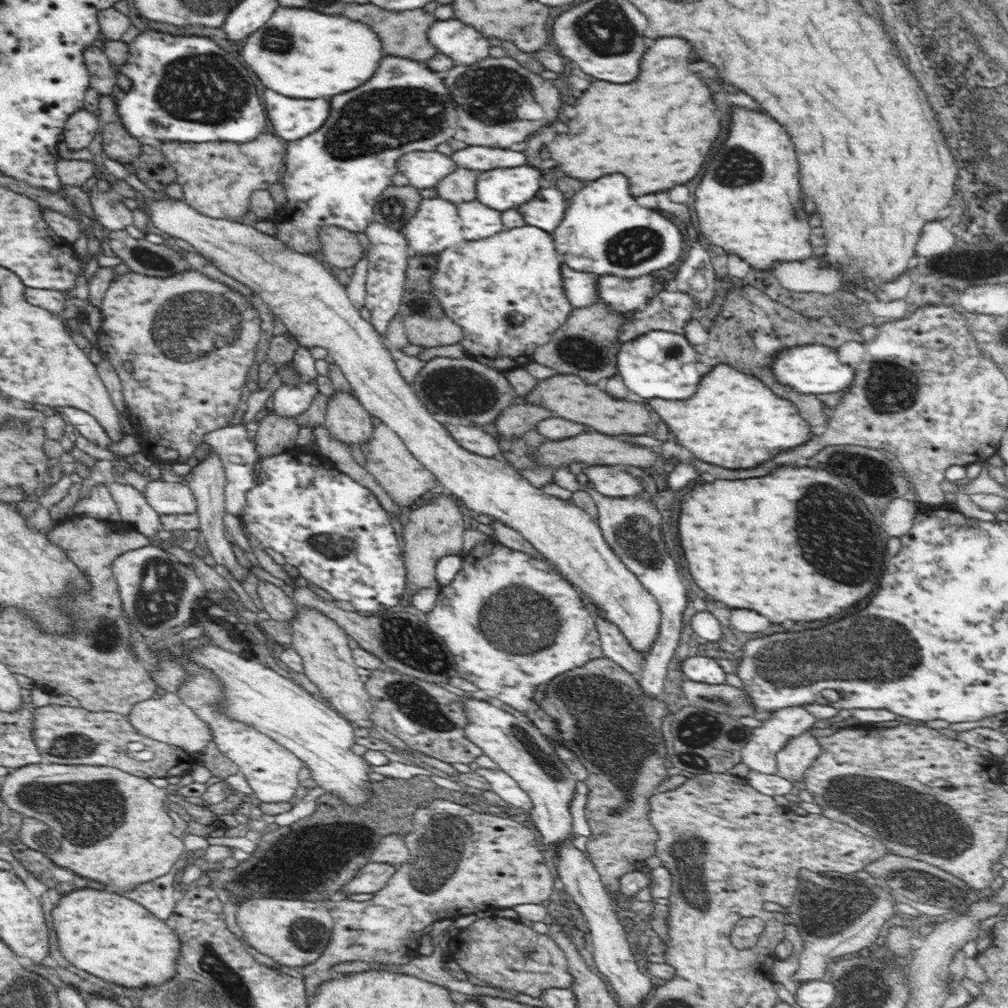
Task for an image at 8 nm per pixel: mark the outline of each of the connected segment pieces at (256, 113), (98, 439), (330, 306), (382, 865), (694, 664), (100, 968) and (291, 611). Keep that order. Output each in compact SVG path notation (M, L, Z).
M142 30L128 44L127 64L120 66L118 72L128 76L132 85L130 90L123 91L116 84L111 96L116 101L122 123L132 136L155 138L161 142L204 143L219 140L242 144L256 140L260 134L266 133L266 128L269 130L266 111L258 98L250 68L246 68L210 38Z
M62 407L60 412L84 438L97 444L100 449L107 450L112 446L113 441L107 431L88 412L72 407Z
M146 199L150 209L148 217L156 228L163 230L171 237L186 240L220 271L247 286L253 294L258 294L274 316L282 320L287 332L297 340L299 346L324 348L330 358L341 368L363 408L396 432L396 435L408 447L409 452L429 472L432 472L433 476L436 476L446 492L462 500L470 510L479 514L487 514L520 532L520 535L528 540L543 558L549 560L573 586L576 586L589 598L589 602L597 608L599 614L603 616L603 620L611 622L620 630L634 650L645 655L652 648L652 644L660 632L659 604L654 596L643 587L638 577L626 568L610 545L604 541L602 529L598 527L597 520L574 505L572 499L563 500L536 488L501 457L487 458L462 448L445 426L435 420L433 414L419 402L413 385L406 383L406 380L400 375L396 362L390 355L389 343L374 329L370 321L362 318L358 308L350 301L344 285L330 274L320 261L307 254L294 252L275 236L262 233L250 225L230 219L204 216L183 199L166 201Z
M370 862L358 869L358 874L352 882L348 882L338 897L345 898L344 895L353 894L375 894L386 886L388 880L396 874L397 866L386 864L385 862Z
M706 655L687 657L681 664L682 672L693 682L725 684L727 672L716 659Z
M82 888L62 895L52 910L60 952L76 968L126 988L160 986L178 974L180 939L146 908L125 896Z
M259 581L257 592L263 610L269 614L269 618L289 624L297 611L296 603L291 600L280 587L266 581Z

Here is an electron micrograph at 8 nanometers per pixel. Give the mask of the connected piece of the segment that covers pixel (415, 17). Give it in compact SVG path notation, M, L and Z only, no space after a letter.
M350 4L346 8L344 16L348 16L350 20L360 20L360 22L368 24L370 28L374 28L374 32L382 40L384 50L388 54L392 54L392 56L426 62L438 54L438 50L426 38L428 28L436 22L436 16L432 12L424 12L424 10L416 10L416 12L390 12L390 10L378 8L374 4Z

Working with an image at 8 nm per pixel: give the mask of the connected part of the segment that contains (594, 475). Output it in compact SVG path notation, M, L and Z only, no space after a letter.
M592 465L582 471L589 479L589 486L608 497L634 497L644 487L636 476L614 465Z

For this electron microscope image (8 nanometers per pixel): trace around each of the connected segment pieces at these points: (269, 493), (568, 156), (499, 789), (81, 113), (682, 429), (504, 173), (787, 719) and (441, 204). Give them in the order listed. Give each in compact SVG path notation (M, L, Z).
M287 452L260 461L254 486L246 493L246 506L240 519L250 535L264 548L282 554L307 582L326 590L335 600L346 600L356 610L376 612L394 608L406 594L406 567L389 514L376 495L344 472L328 468L315 460L305 462Z
M662 37L654 40L654 44L646 48L644 60L640 62L640 80L632 84L608 84L608 82L592 82L590 88L578 98L576 104L576 120L572 120L572 134L560 136L546 144L552 158L558 162L558 168L564 176L580 178L580 180L596 180L606 174L620 172L628 176L632 194L642 196L650 192L660 192L674 188L676 184L684 184L700 172L708 154L712 152L714 142L722 134L722 122L716 114L716 104L710 88L692 72L688 66L696 60L694 48L684 37Z
M478 769L476 773L484 776L492 785L492 790L512 806L515 812L528 812L532 806L531 798L520 788L520 785L502 770Z
M82 107L68 117L63 130L64 142L72 150L86 148L100 129L97 113Z
M718 359L711 371L702 377L698 392L688 400L648 400L654 412L670 426L678 442L688 448L696 458L732 470L756 468L784 450L798 448L812 439L811 425L798 413L798 408L785 398L776 396L764 386L762 379L753 374L743 373L736 368L733 360Z
M530 166L487 170L476 180L478 200L500 212L516 209L540 192L540 182L542 172Z
M803 706L780 708L771 714L769 720L764 720L762 726L752 729L746 745L741 749L741 762L748 766L749 770L755 770L762 774L776 775L777 752L792 738L808 731L816 722L815 716Z
M436 197L424 199L400 232L408 241L410 256L434 255L462 242L461 227L456 204Z

